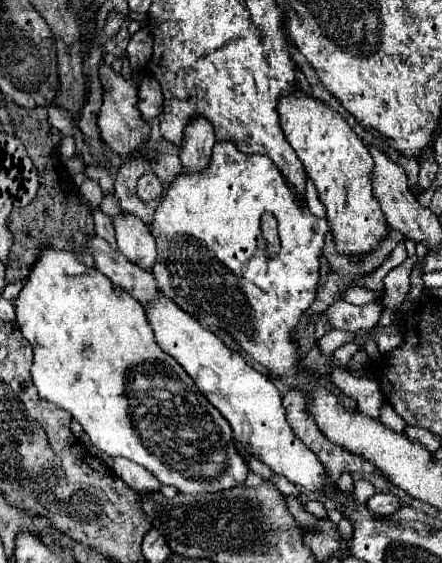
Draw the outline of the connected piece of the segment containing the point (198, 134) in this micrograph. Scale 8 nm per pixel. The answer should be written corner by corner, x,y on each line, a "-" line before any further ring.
193,118
185,128
185,142
181,142
179,158
185,172
199,172
207,166
211,148
215,144
215,134
205,118

